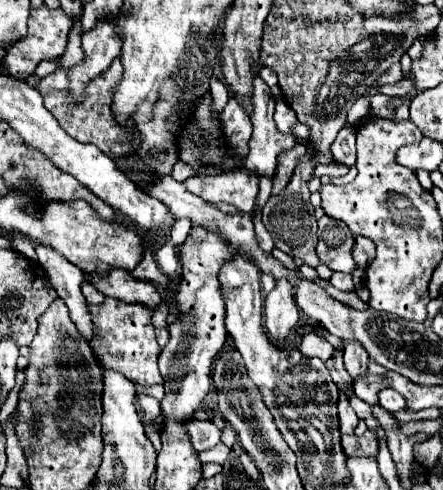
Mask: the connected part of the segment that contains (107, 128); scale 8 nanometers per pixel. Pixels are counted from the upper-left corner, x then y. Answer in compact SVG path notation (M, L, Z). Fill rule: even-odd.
M119 56L111 62L111 66L107 70L103 70L103 74L97 76L97 80L91 80L91 84L87 84L87 90L83 92L83 102L75 104L71 100L71 92L63 90L63 92L51 92L51 96L43 94L43 102L47 104L47 110L59 120L59 126L75 140L79 142L89 142L95 144L101 152L105 152L111 158L117 158L121 154L131 152L131 144L127 144L127 132L123 132L123 128L119 128L119 124L115 124L115 116L111 116L111 88L119 82L119 76L123 74L123 64L119 64Z

